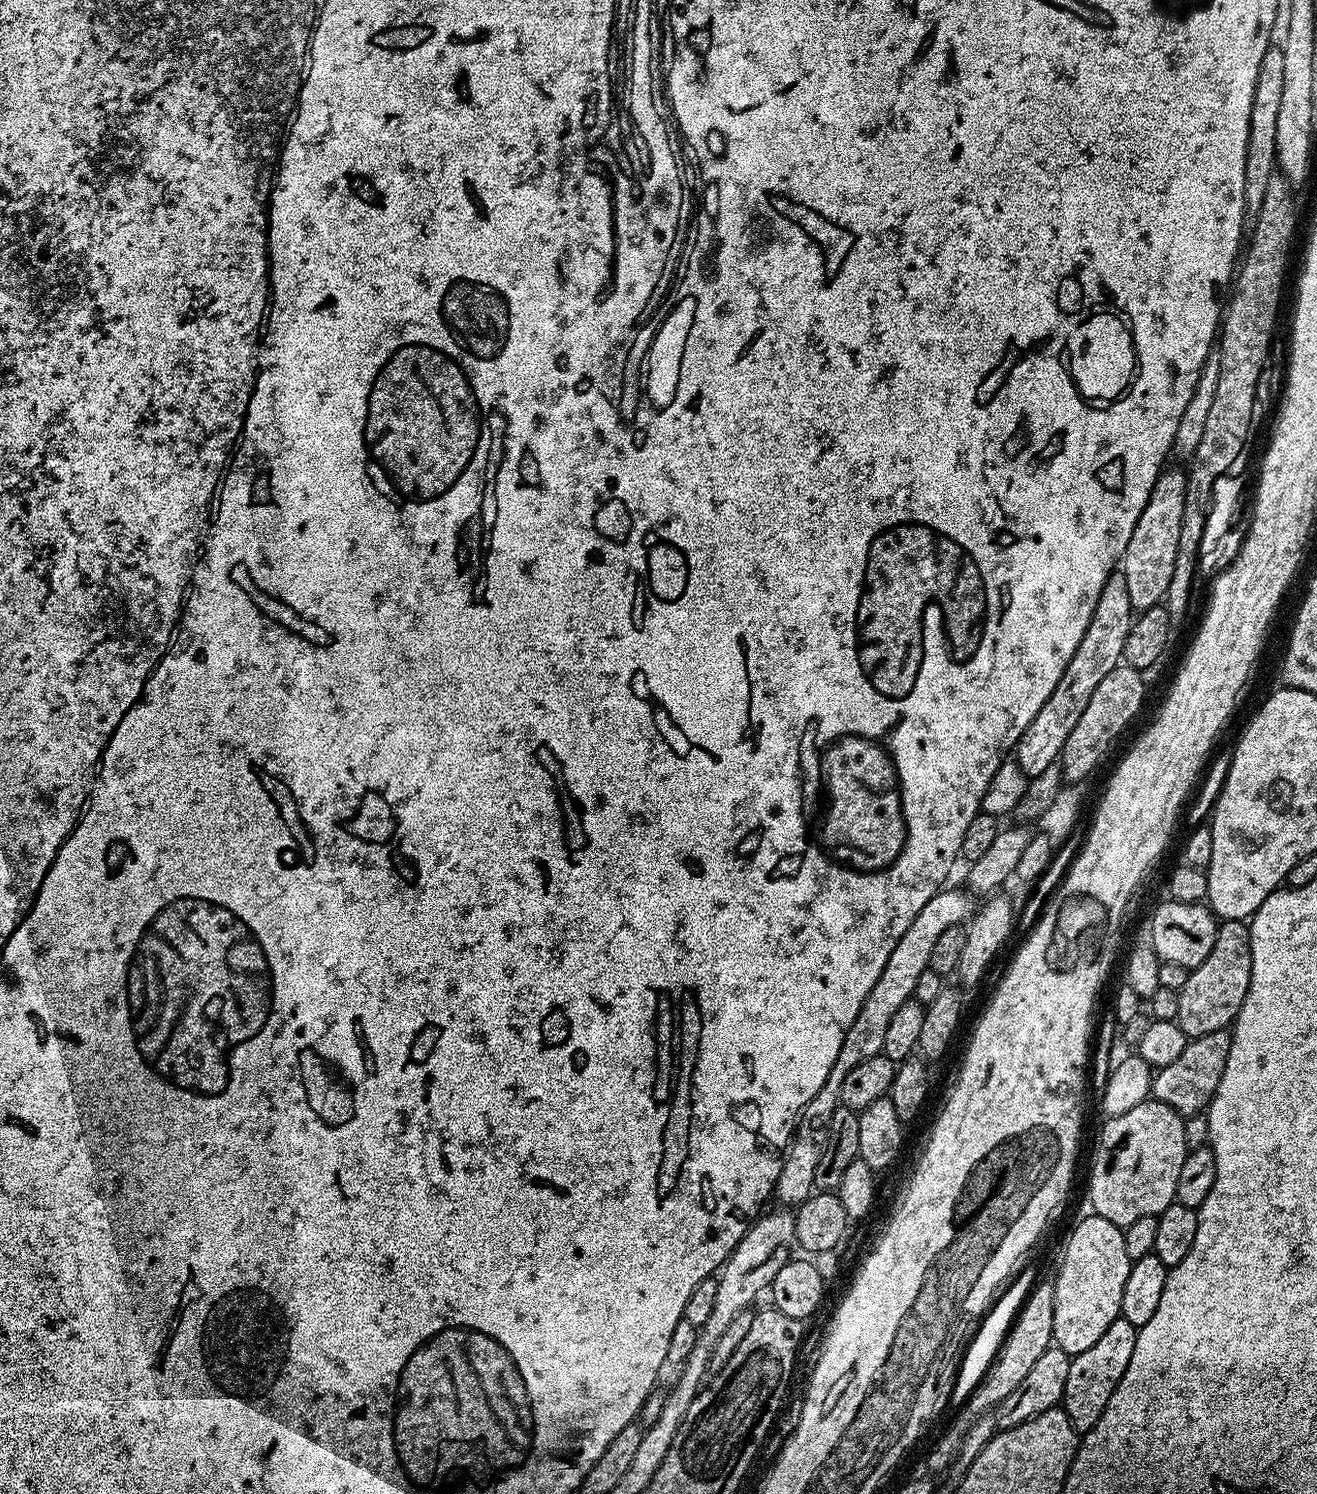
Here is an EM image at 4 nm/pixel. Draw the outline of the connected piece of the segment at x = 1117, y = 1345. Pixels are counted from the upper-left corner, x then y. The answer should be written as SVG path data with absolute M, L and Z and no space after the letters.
M1117 1318L1110 1322L1110 1326L1106 1326L1106 1334L1102 1334L1102 1338L1098 1338L1090 1350L1082 1350L1082 1354L1072 1357L1062 1407L1077 1434L1090 1431L1098 1418L1102 1418L1102 1410L1106 1410L1110 1394L1114 1394L1118 1382L1122 1382L1122 1374L1126 1374L1126 1366L1130 1366L1130 1354L1134 1354L1137 1331L1130 1322Z

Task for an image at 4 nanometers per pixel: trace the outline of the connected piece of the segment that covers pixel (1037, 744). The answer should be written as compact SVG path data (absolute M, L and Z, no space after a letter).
M1117 570L1106 578L1102 586L1102 594L1098 594L1098 602L1094 606L1094 614L1090 618L1090 626L1086 626L1086 634L1082 634L1082 642L1078 642L1078 650L1074 650L1074 658L1066 666L1062 678L1058 678L1058 686L1054 686L1054 694L1046 698L1042 710L1026 726L1022 738L1014 749L1016 765L1027 774L1034 777L1041 774L1051 764L1060 759L1060 752L1066 746L1066 738L1070 738L1070 730L1078 723L1082 710L1086 710L1098 682L1110 674L1122 663L1126 634L1130 634L1134 609L1130 602L1130 594L1126 587L1126 574Z

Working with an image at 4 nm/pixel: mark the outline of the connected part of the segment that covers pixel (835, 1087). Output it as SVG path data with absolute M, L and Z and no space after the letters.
M941 890L934 898L930 898L930 902L926 902L926 906L918 910L918 918L910 922L906 934L898 938L898 946L894 946L890 958L886 958L886 966L882 966L882 974L878 974L878 982L874 982L874 990L866 994L866 1002L862 1002L862 1010L858 1010L858 1018L854 1018L850 1030L846 1030L846 1038L842 1038L842 1050L838 1050L838 1058L834 1058L834 1066L822 1090L818 1090L818 1094L814 1094L814 1098L810 1098L810 1102L806 1102L806 1106L801 1110L776 1183L774 1196L784 1203L781 1205L799 1206L812 1195L816 1187L814 1174L818 1171L818 1158L822 1158L822 1150L826 1150L828 1123L834 1110L841 1107L842 1078L846 1078L846 1074L850 1074L850 1070L854 1070L858 1062L866 1062L866 1058L874 1058L883 1053L889 1023L895 1012L902 1006L902 1002L913 999L918 978L929 968L928 963L930 954L934 951L934 942L938 942L942 930L950 930L950 926L955 924L963 925L973 915L973 897L967 891L948 891Z

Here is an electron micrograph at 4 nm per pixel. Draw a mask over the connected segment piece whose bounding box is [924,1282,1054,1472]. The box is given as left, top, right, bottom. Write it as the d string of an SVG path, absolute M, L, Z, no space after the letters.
M1040 1282L1028 1293L1027 1300L1016 1313L1008 1331L1005 1332L1004 1341L1000 1343L1000 1349L996 1351L990 1363L983 1369L985 1372L984 1377L980 1380L980 1385L973 1390L972 1397L965 1402L964 1409L957 1414L956 1421L949 1426L944 1440L938 1441L936 1449L925 1458L924 1464L930 1471L940 1472L947 1464L953 1463L956 1453L960 1450L960 1437L963 1436L966 1429L979 1416L991 1413L996 1405L1002 1402L1002 1398L1006 1398L1006 1394L1011 1394L1022 1383L1026 1374L1033 1368L1034 1362L1038 1362L1038 1358L1042 1358L1042 1354L1046 1354L1046 1350L1053 1347L1053 1330L1054 1290L1051 1283L1043 1284Z

